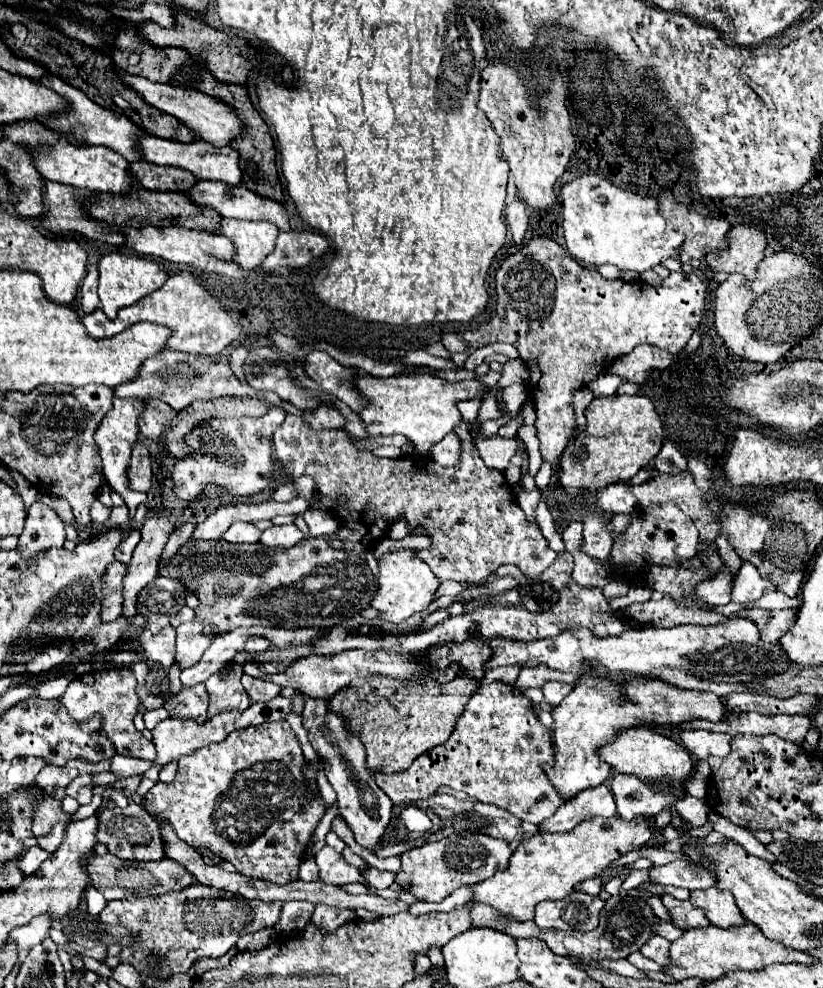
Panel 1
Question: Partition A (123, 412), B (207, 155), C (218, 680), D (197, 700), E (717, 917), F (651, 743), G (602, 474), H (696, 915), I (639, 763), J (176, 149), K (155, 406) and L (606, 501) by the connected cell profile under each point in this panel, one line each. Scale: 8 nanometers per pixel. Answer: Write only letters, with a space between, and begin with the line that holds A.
A
B J
C
D
E
F I
G
H
K
L

